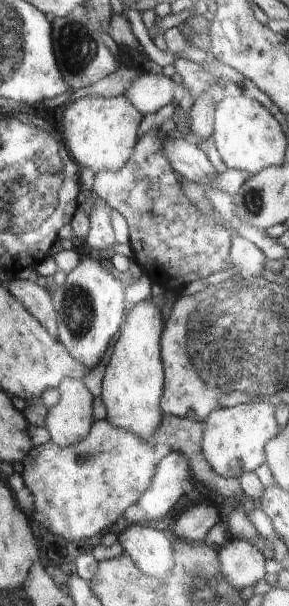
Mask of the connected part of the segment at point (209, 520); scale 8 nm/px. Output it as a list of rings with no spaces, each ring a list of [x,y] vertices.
[[[205,503],[196,504],[178,518],[178,534],[198,545],[205,541],[211,528],[223,520],[219,508]]]

